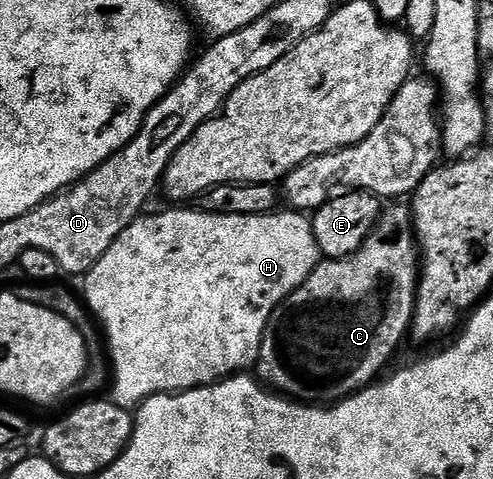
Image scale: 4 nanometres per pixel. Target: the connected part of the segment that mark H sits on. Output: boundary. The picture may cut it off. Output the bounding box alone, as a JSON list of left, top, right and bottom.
[84,207,320,410]

